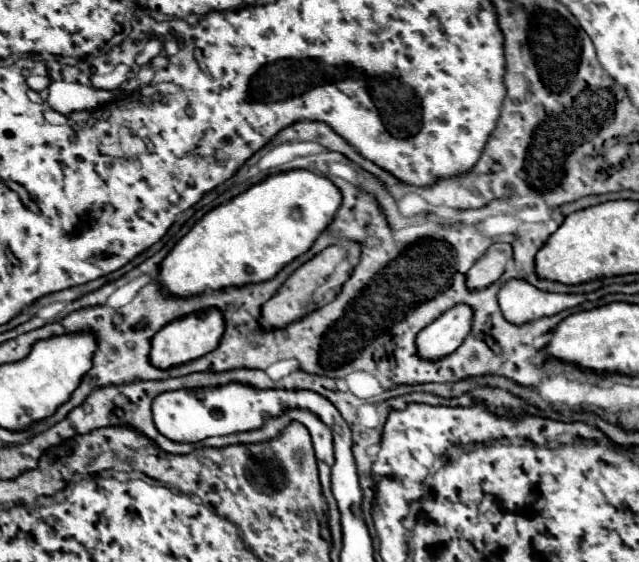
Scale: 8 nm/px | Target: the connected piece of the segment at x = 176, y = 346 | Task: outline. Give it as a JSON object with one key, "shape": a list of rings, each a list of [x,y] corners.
{"shape":[[[215,308],[205,310],[205,312],[195,312],[185,318],[175,320],[175,322],[169,322],[163,330],[159,330],[159,334],[155,334],[155,338],[151,342],[151,354],[149,354],[151,364],[159,370],[169,370],[173,366],[181,366],[185,362],[197,360],[197,358],[205,356],[207,352],[213,352],[219,346],[223,332],[225,332],[223,316]]]}

